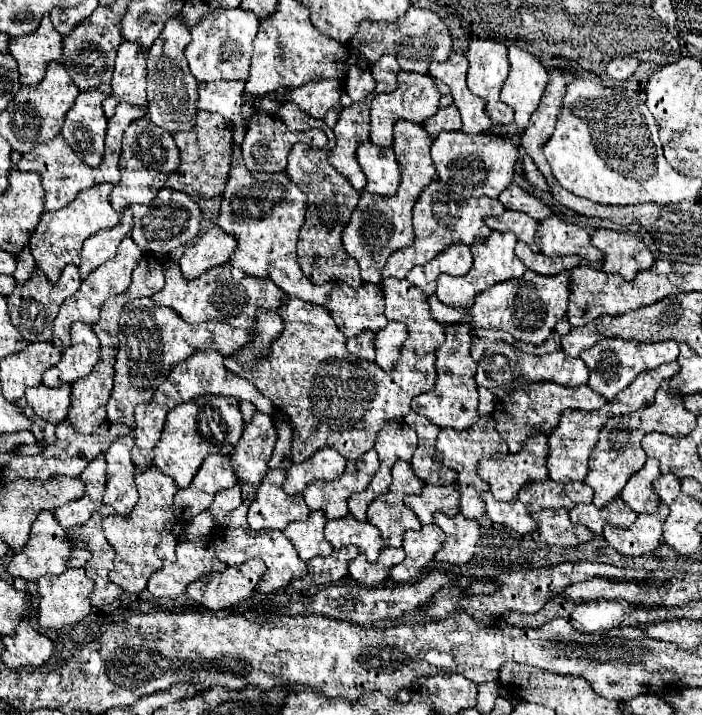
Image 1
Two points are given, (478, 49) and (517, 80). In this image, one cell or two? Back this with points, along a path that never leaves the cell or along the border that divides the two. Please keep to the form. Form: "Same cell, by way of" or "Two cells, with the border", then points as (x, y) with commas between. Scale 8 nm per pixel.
Two cells, with the border (508, 45), (510, 70), (501, 88), (499, 98), (502, 103), (507, 104), (507, 106), (514, 110), (514, 122)

